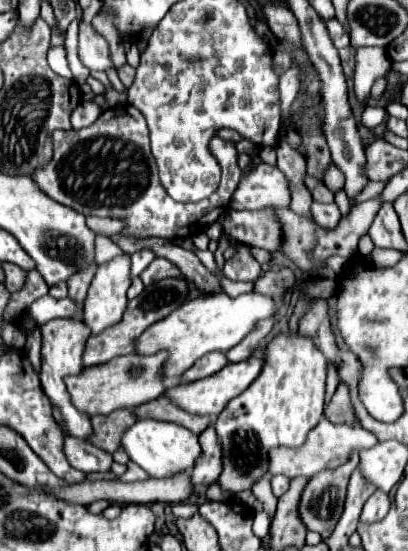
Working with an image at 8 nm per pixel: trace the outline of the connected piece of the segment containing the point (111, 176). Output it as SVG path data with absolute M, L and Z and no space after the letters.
M123 104L107 108L87 128L53 132L53 158L45 168L33 172L33 180L49 198L81 212L83 216L111 216L121 220L125 224L121 234L125 236L157 236L165 240L189 238L203 232L209 222L217 220L227 210L241 178L235 142L213 138L211 150L223 170L217 192L197 204L173 202L159 182L157 164L149 148L145 116L131 104Z

